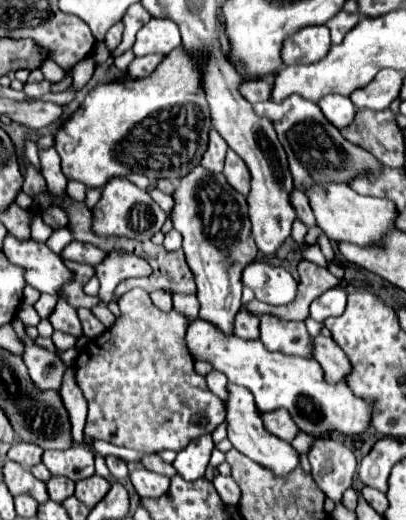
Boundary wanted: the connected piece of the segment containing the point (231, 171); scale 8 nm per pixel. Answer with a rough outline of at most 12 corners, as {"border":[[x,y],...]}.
{"border":[[233,150],[223,174],[237,192],[249,194],[249,170]]}

